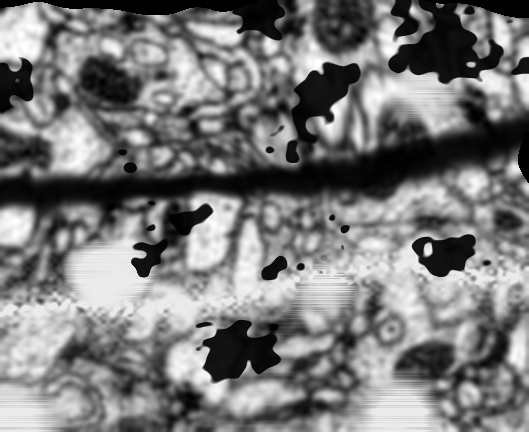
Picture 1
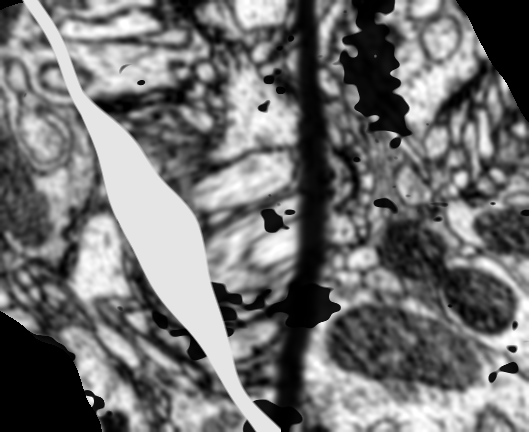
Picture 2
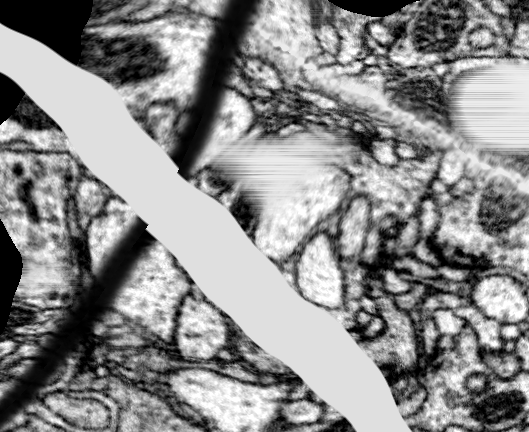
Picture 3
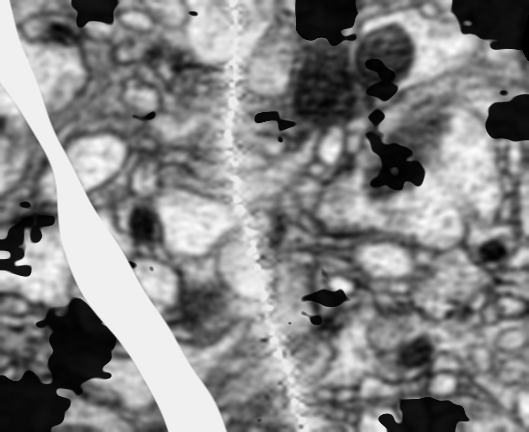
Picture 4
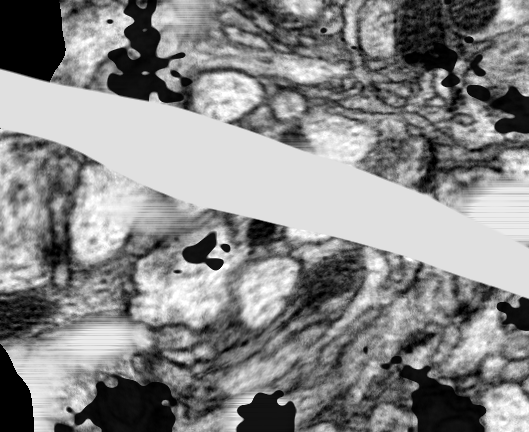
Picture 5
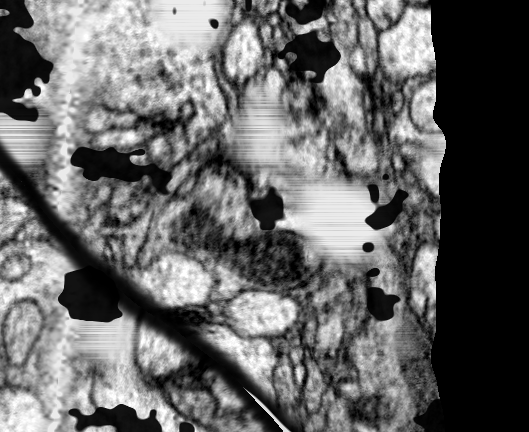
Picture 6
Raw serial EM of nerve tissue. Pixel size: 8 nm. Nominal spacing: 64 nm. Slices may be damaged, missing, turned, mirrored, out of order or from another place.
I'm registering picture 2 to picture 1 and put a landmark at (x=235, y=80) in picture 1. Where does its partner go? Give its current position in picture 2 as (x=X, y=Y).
(x=432, y=144)

